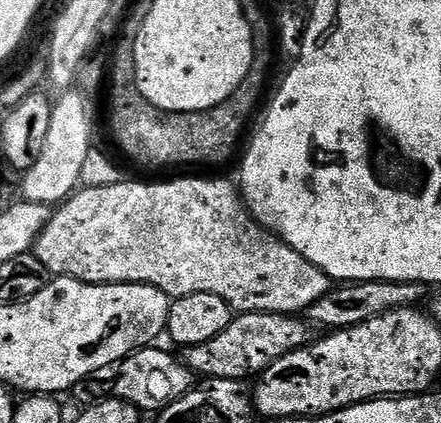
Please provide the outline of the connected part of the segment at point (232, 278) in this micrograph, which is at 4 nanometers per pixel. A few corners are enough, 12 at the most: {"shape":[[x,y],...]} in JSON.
{"shape":[[222,178],[79,188],[51,275],[297,314],[332,279]]}

